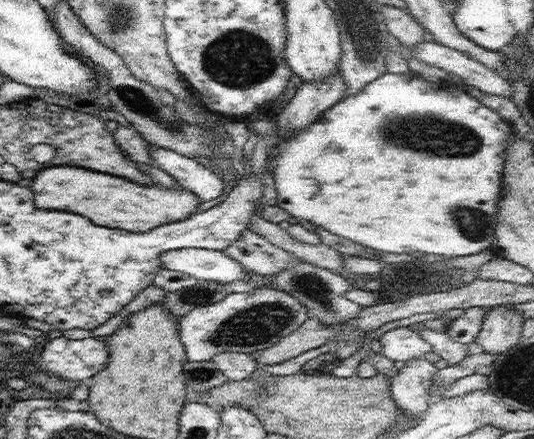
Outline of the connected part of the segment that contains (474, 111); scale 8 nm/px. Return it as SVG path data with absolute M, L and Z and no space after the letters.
M385 73L377 80L365 85L359 93L345 96L325 113L313 125L304 127L301 131L289 134L279 145L279 151L270 163L274 185L277 190L277 206L289 213L292 220L307 219L317 227L323 227L335 235L341 235L352 242L386 253L409 253L409 251L423 251L426 254L462 256L481 253L488 249L496 238L496 225L499 223L497 202L502 192L502 177L506 158L508 139L515 134L512 125L502 115L489 109L479 100L465 91L457 93L453 89L433 89L429 81L425 81L414 73L395 75Z

